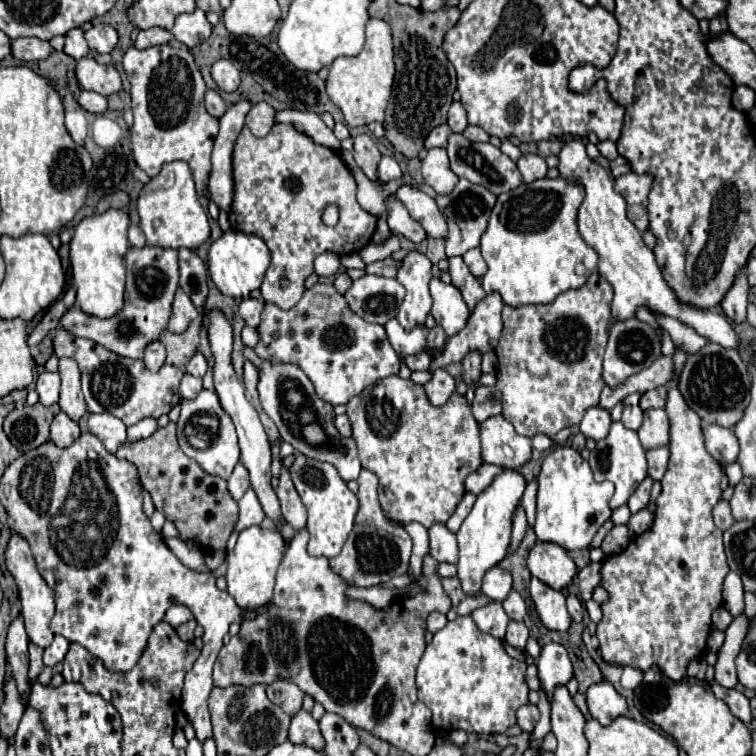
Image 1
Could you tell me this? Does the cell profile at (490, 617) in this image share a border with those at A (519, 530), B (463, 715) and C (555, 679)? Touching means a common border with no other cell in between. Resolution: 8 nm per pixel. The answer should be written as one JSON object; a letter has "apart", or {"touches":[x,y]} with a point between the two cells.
{"A":"apart","B":{"touches":[481,630]},"C":"apart"}

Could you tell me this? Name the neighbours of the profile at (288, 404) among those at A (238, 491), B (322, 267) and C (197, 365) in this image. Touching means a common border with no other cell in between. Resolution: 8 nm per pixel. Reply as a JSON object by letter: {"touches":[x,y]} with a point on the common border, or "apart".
{"A":"apart","B":"apart","C":"apart"}

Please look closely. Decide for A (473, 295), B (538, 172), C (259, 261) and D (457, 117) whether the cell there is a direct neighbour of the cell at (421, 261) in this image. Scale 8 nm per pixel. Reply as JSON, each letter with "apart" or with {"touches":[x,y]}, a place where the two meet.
{"A":"apart","B":"apart","C":"apart","D":"apart"}

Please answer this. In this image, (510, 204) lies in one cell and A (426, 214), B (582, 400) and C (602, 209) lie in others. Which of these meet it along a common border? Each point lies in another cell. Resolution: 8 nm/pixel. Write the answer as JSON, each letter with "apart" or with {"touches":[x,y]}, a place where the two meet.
{"A":"apart","B":{"touches":[555,298]},"C":{"touches":[577,220]}}

